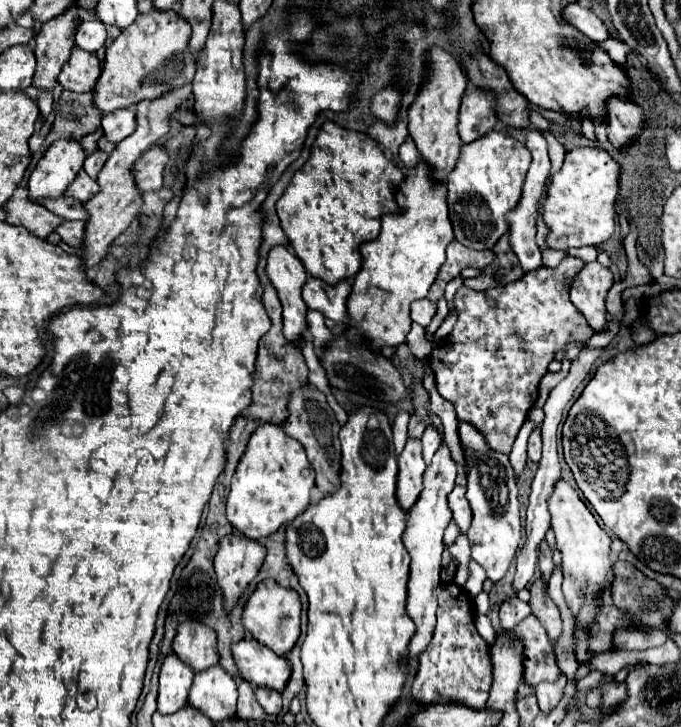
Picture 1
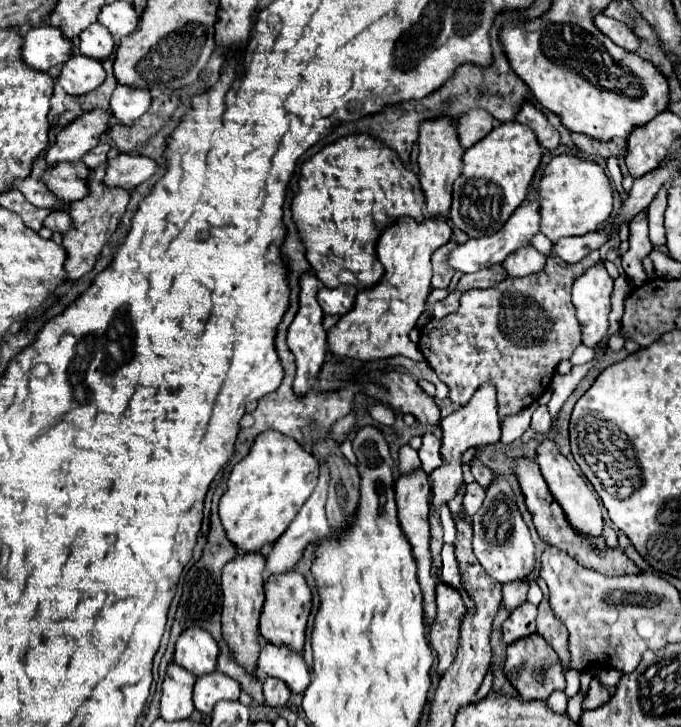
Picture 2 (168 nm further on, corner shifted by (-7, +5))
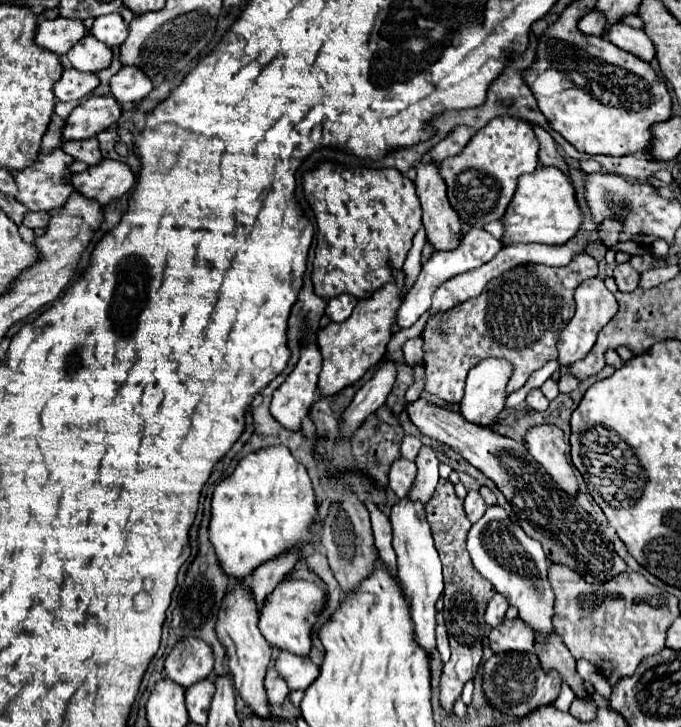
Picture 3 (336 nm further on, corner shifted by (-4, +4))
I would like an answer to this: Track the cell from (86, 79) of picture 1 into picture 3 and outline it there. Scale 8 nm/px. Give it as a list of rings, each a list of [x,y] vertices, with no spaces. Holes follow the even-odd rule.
[[[63,69],[61,79],[55,83],[53,91],[59,101],[75,101],[87,97],[93,89],[97,89],[99,77],[97,73],[79,73],[77,69]]]

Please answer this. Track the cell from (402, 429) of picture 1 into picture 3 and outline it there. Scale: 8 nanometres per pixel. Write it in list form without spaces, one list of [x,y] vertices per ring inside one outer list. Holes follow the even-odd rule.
[[[399,457],[389,471],[389,485],[391,489],[397,493],[397,497],[405,497],[409,487],[413,485],[417,477],[417,467],[413,461],[407,461],[403,457]]]

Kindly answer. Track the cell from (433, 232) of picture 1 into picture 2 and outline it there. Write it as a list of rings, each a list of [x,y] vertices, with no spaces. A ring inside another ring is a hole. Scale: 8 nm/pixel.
[[[400,218],[396,226],[388,228],[380,236],[376,252],[386,268],[382,282],[370,290],[362,290],[356,298],[356,308],[344,314],[338,324],[328,330],[328,346],[338,362],[344,358],[372,362],[396,354],[416,362],[424,360],[418,344],[408,340],[408,332],[416,326],[416,320],[424,310],[424,300],[430,292],[430,256],[436,248],[450,240],[450,234],[452,228],[448,226],[448,220],[426,218],[422,224],[416,224],[412,218]]]

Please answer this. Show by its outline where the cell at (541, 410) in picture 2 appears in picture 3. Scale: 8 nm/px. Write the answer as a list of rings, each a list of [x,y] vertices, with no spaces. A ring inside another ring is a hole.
[[[533,389],[529,395],[527,395],[527,407],[529,411],[533,413],[543,413],[547,407],[549,407],[549,401],[543,397],[543,393],[539,389]]]

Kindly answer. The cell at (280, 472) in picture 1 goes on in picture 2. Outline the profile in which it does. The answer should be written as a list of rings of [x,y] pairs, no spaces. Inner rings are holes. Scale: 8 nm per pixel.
[[[276,430],[262,432],[248,456],[244,456],[230,472],[226,492],[220,498],[218,514],[226,530],[226,538],[240,552],[260,552],[262,546],[272,544],[294,520],[302,504],[312,494],[318,480],[318,462],[304,452],[294,438]]]

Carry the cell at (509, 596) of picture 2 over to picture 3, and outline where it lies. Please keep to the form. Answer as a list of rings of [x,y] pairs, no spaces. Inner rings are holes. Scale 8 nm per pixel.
[[[497,593],[497,595],[489,601],[489,605],[487,605],[487,613],[485,613],[487,625],[497,627],[497,625],[503,621],[507,609],[509,609],[509,601],[505,601],[505,597],[501,597],[501,593]]]

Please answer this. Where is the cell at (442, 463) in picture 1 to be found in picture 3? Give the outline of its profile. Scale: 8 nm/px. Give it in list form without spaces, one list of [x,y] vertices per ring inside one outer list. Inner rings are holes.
[[[485,359],[467,375],[465,397],[459,411],[465,419],[479,427],[493,427],[497,415],[505,407],[505,385],[511,375],[511,365],[503,359]]]

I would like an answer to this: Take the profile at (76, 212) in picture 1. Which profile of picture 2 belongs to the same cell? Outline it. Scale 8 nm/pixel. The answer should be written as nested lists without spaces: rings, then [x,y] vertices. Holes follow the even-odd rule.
[[[22,178],[22,180],[16,180],[14,182],[14,188],[20,190],[24,194],[24,198],[34,204],[36,208],[56,208],[56,198],[48,192],[48,188],[44,188],[44,184],[40,180],[34,180],[34,178]]]

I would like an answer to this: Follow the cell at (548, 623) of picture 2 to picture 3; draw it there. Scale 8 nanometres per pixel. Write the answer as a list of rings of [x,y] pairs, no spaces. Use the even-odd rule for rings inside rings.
[[[553,631],[545,639],[547,641],[543,641],[543,643],[535,641],[535,651],[537,651],[537,657],[541,661],[541,667],[545,671],[549,671],[549,669],[559,671],[559,675],[575,691],[575,695],[585,697],[587,693],[583,687],[583,679],[575,671],[575,659],[569,653],[569,649],[565,649],[565,643],[561,641],[561,637]]]

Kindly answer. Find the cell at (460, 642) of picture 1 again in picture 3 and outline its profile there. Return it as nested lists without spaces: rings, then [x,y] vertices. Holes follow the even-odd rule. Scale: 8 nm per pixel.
[[[437,627],[436,649],[441,655],[441,661],[447,663],[449,661],[449,641],[447,641],[447,629],[445,627]]]

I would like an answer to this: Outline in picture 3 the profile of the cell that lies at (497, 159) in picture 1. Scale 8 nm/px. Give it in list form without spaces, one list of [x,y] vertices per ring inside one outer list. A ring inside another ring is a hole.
[[[503,115],[479,129],[459,155],[441,161],[441,177],[447,183],[447,197],[461,223],[483,229],[485,223],[501,219],[513,199],[519,175],[537,169],[537,151],[539,143],[531,123]]]

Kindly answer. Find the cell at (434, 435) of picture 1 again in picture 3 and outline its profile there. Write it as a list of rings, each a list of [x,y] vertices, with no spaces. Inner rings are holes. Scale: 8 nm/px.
[[[423,445],[417,459],[415,459],[415,465],[419,469],[417,473],[417,479],[413,483],[413,489],[409,491],[409,499],[413,501],[421,501],[421,503],[427,503],[431,499],[431,495],[435,493],[435,487],[437,487],[437,481],[439,481],[439,457],[437,453],[433,451],[433,447],[429,445]]]

